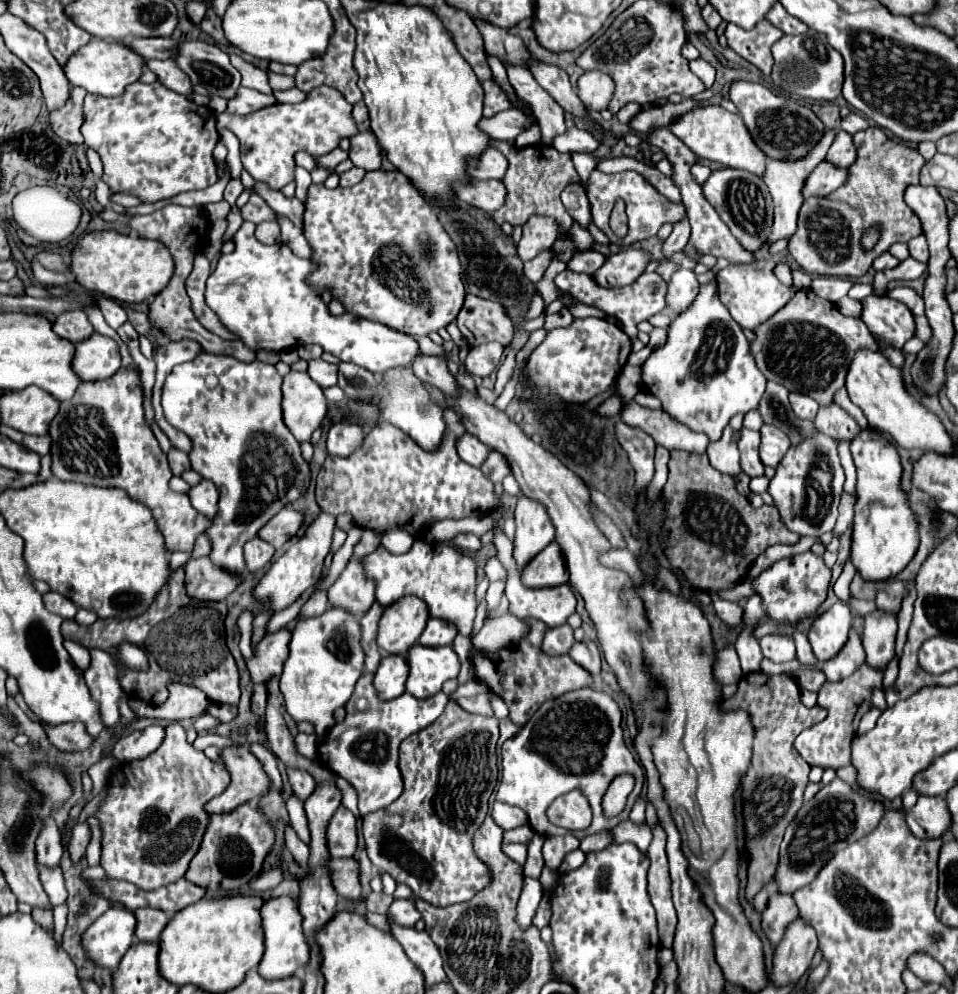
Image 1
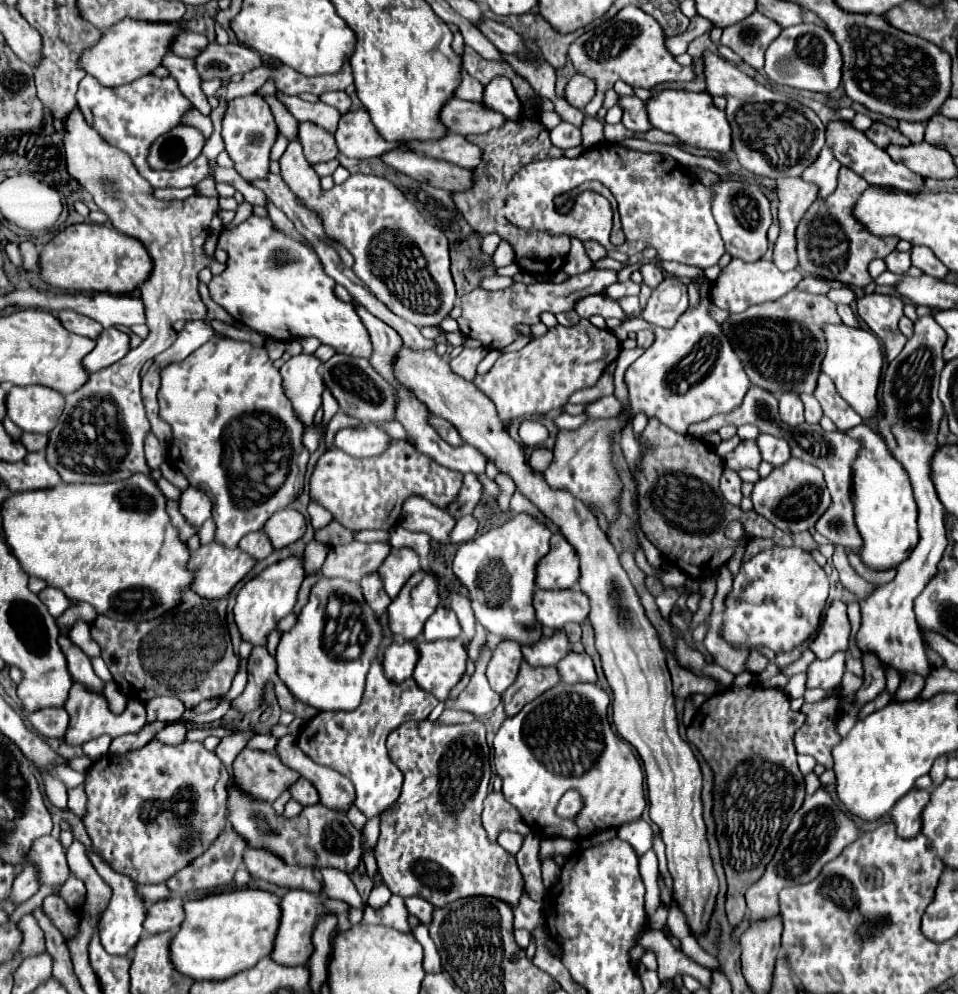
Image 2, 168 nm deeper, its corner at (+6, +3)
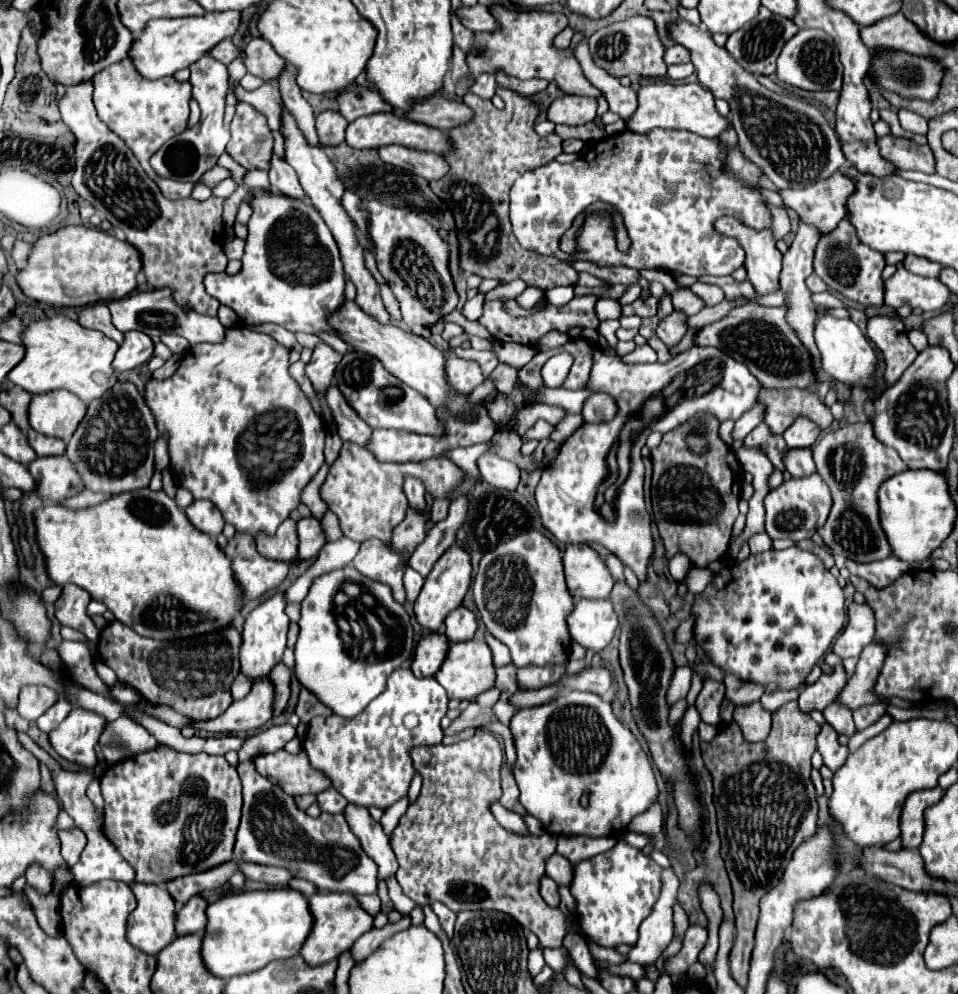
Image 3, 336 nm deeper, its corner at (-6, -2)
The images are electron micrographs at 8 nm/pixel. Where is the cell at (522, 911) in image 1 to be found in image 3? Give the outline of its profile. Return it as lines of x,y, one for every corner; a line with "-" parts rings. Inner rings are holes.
532,950
530,956
528,956
528,970
530,970
530,974
532,976
540,974
544,966
546,966
546,962
544,962
544,956
542,956
542,950

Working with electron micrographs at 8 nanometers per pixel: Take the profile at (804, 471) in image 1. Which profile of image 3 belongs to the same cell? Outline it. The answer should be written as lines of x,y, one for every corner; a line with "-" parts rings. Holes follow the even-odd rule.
812,474
806,478
792,478
784,482
780,488
770,490
764,504
766,504
766,518
764,518
766,534
772,540
788,538
792,542
800,542
804,538
812,538
816,530
826,522
832,508
832,496
826,482
818,474

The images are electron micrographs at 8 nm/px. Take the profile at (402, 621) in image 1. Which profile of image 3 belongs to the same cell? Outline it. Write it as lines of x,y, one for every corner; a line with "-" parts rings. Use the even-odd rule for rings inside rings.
452,544
440,558
438,562
434,564
432,572
428,574
428,578
424,580
424,586
422,586
422,592
420,596
416,598
414,602
414,612
416,612
416,618
420,622
422,628
428,628
430,632
436,632
444,626
444,618
448,616
448,612
456,610
468,588
470,588
470,582
472,582
472,564
470,564
470,556
468,552
458,546
458,544

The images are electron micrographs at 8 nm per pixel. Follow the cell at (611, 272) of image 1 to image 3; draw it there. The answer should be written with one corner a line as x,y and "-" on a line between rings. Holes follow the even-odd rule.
582,296
582,298
572,298
566,306
552,306
552,304
548,304
548,308
544,308
544,310
540,310
540,312
534,312
532,316
528,316
528,318
514,318
514,316
510,316
506,310
504,310
504,306
502,306
502,302
486,302
484,304
484,314
482,314
482,318
480,318
480,324
482,326
486,326
488,328
488,332
496,338
496,340
500,340
500,342
516,342
516,340
530,340
530,342
518,342
518,344
530,344
530,346
536,346
538,344
538,340
544,336
544,334
548,334
548,332
552,332
552,330
558,330
558,332
570,332
572,328
598,328
598,324
600,324
600,320
598,320
598,316
596,316
596,312
594,312
594,304
596,304
596,296

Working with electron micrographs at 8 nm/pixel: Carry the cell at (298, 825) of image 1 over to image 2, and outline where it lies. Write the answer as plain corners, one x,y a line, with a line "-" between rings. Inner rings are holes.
320,867
318,871
320,871
322,881
324,881
324,895
326,897
340,899
340,901
346,901
352,907
362,909
360,893
356,891
354,883
350,881
350,877
344,871
334,871
334,869
326,869
326,867

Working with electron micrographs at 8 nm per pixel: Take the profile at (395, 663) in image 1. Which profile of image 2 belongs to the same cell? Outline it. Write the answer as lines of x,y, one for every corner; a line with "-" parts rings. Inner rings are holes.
394,641
384,651
384,659
382,659
384,675
388,679
392,679
394,683
404,681
404,679
408,679
412,675
416,659
418,659
418,651
416,651
414,643
406,643
406,641
404,643
396,643

